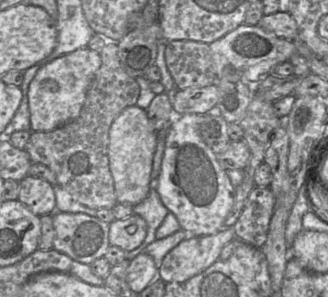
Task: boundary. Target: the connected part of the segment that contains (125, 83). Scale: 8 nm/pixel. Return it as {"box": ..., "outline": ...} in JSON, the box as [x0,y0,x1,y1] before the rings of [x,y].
{"box":[25,41,140,210],"outline":[[[107,41],[100,51],[101,66],[90,84],[80,115],[75,120],[52,131],[32,132],[25,147],[31,161],[41,163],[52,170],[58,185],[66,190],[75,201],[95,210],[112,209],[118,202],[109,167],[109,131],[113,121],[125,108],[136,105],[140,95],[140,87],[136,79],[125,71],[119,60],[117,42]]]}

